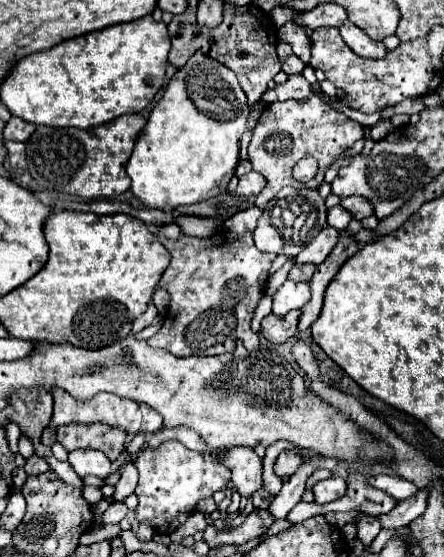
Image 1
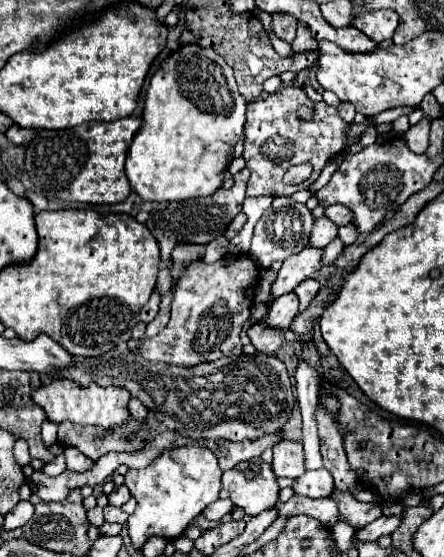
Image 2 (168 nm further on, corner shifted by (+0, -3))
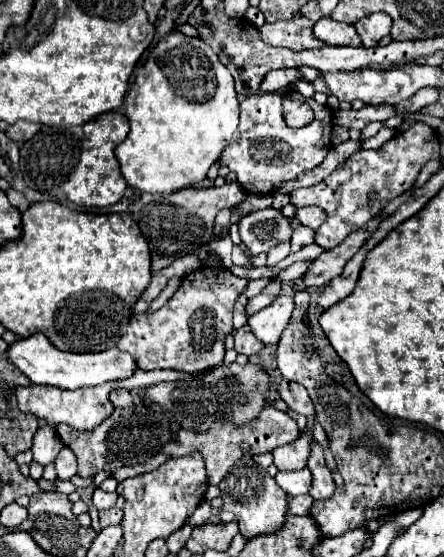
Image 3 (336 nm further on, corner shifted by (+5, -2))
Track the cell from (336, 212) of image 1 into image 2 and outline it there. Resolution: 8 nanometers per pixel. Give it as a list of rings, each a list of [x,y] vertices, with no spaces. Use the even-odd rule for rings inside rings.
[[[321,217],[313,225],[313,233],[309,235],[309,245],[311,247],[325,247],[337,237],[337,227],[327,221],[327,217]]]

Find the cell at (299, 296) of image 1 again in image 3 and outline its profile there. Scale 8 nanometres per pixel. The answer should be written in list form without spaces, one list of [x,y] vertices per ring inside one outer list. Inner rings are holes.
[[[278,296],[270,306],[252,314],[248,318],[248,326],[252,328],[254,336],[264,344],[276,344],[280,340],[282,330],[288,326],[290,316],[294,310],[292,296]]]

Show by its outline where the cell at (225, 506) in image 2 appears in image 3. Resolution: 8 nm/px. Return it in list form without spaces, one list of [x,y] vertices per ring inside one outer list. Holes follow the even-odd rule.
[[[204,500],[198,508],[196,508],[196,512],[190,516],[190,520],[188,520],[188,524],[192,524],[192,526],[198,526],[198,524],[204,524],[208,518],[212,516],[212,506],[210,506],[210,502],[208,500]]]

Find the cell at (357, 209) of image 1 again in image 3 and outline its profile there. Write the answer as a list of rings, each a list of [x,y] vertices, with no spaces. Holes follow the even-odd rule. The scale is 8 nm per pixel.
[[[304,206],[304,208],[298,208],[296,218],[298,218],[304,226],[316,230],[316,228],[320,228],[320,224],[328,218],[328,214],[326,214],[322,208],[316,208],[316,206]]]

